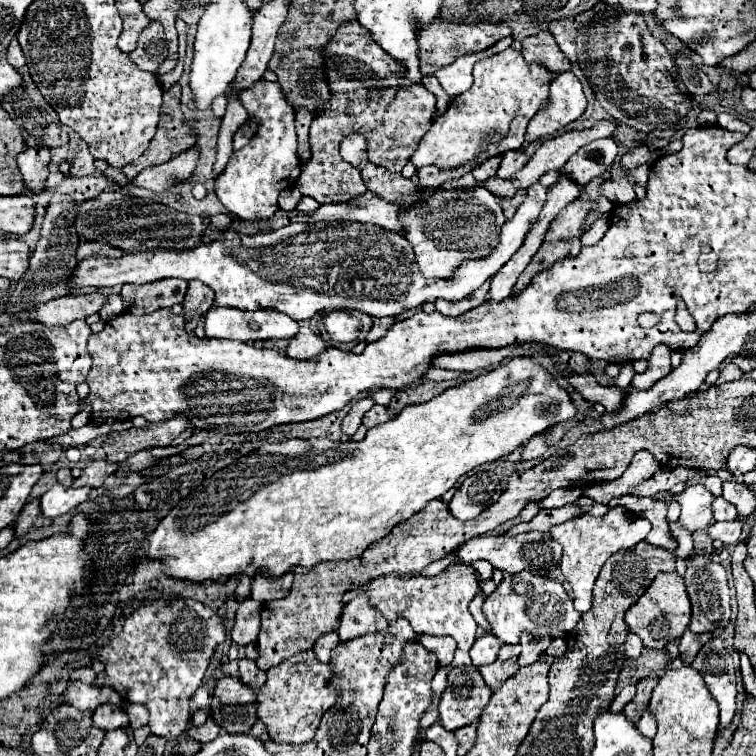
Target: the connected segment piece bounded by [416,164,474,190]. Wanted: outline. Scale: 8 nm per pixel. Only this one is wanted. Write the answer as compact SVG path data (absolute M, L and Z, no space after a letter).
M466 164L462 168L456 168L456 170L438 170L436 166L426 166L426 168L420 168L418 170L418 182L416 186L418 188L440 188L442 184L454 180L454 178L460 178L464 176L466 172L470 172L474 168L474 164Z

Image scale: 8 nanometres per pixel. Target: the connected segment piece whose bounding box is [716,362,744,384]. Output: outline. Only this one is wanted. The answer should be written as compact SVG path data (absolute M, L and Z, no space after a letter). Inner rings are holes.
M726 364L724 368L722 368L722 372L720 372L720 378L718 378L718 382L716 384L724 384L724 382L734 382L734 380L738 380L738 378L742 378L742 370L736 366L736 364Z

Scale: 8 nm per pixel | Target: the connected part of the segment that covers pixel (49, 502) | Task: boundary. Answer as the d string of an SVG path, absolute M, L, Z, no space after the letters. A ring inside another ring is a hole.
M54 484L42 498L40 498L40 510L46 518L56 518L66 512L72 512L76 506L88 500L90 488L64 488L62 484Z

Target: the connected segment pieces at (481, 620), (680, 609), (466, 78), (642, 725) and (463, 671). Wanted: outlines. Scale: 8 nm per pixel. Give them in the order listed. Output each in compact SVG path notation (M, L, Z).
M482 588L478 590L478 594L472 598L472 602L470 602L470 612L472 612L472 616L474 616L474 620L478 622L478 626L482 628L482 630L486 630L486 632L490 632L490 624L486 622L486 616L482 614L482 604L484 604L484 592L482 592Z
M676 572L658 574L650 588L640 596L640 600L626 612L626 624L630 632L638 634L646 648L662 650L668 642L680 638L690 624L690 598L686 594L686 584Z
M512 36L502 38L500 42L496 42L494 46L486 48L482 52L474 52L474 54L466 54L466 56L456 58L456 62L452 62L446 68L440 68L434 76L438 78L440 86L454 98L454 96L466 92L472 86L472 68L474 68L474 64L478 60L488 58L488 56L494 56L494 54L510 48L510 44L512 44Z
M644 710L642 718L640 718L640 722L638 722L636 726L638 726L638 730L640 730L646 738L654 738L654 734L656 734L656 722L654 722L654 716L650 714L650 710Z
M458 666L448 672L448 686L440 700L440 724L446 730L458 730L480 718L492 690L484 684L478 668Z

